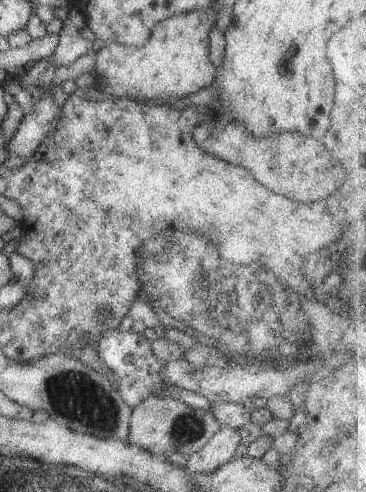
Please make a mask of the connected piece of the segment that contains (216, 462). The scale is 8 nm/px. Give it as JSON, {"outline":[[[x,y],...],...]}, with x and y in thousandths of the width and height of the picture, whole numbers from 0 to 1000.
{"outline":[[[604,864],[577,886],[574,898],[511,931],[505,951],[514,961],[549,961],[590,955],[639,931],[656,902],[653,872]]]}

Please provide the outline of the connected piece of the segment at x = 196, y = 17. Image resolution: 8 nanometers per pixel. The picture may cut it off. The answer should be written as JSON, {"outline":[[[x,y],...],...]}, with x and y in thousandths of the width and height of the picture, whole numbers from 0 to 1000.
{"outline":[[[579,4],[546,22],[519,22],[440,41],[383,98],[298,87],[262,104],[257,152],[281,163],[273,181],[298,193],[388,207],[464,197],[511,197],[579,175],[593,154],[574,114],[571,73],[590,53],[598,12]]]}

